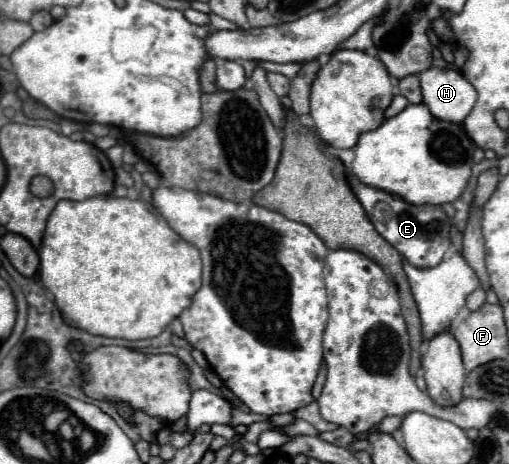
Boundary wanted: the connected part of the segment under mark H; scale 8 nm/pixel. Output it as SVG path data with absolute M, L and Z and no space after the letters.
M429 67L419 79L423 103L437 119L461 123L471 113L477 101L477 91L461 71Z

